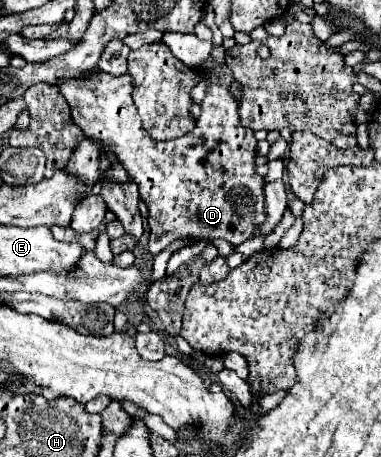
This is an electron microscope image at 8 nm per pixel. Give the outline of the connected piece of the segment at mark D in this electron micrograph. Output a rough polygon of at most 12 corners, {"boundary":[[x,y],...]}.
{"boundary":[[229,71],[197,127],[143,129],[133,77],[61,81],[85,137],[149,207],[149,251],[245,241],[263,225],[257,139]]}

